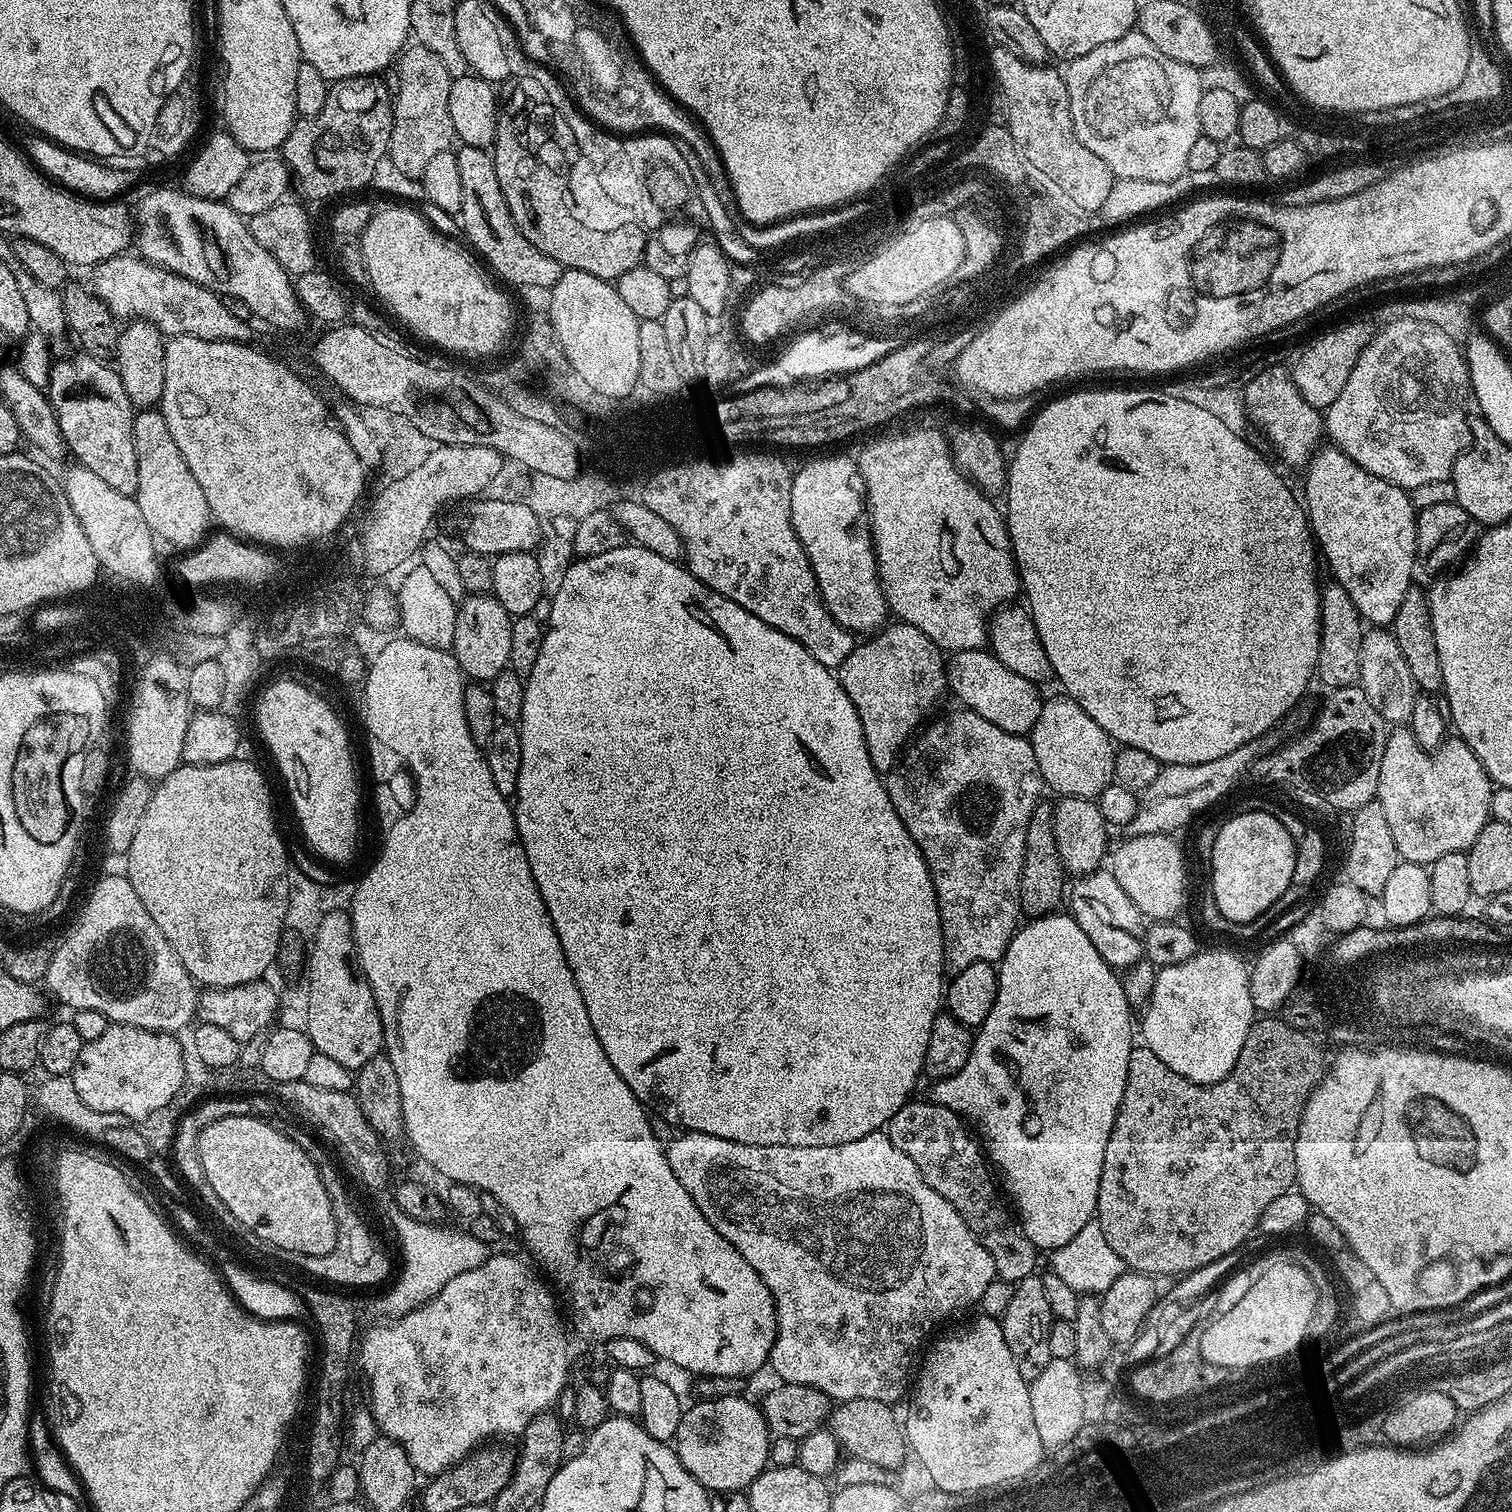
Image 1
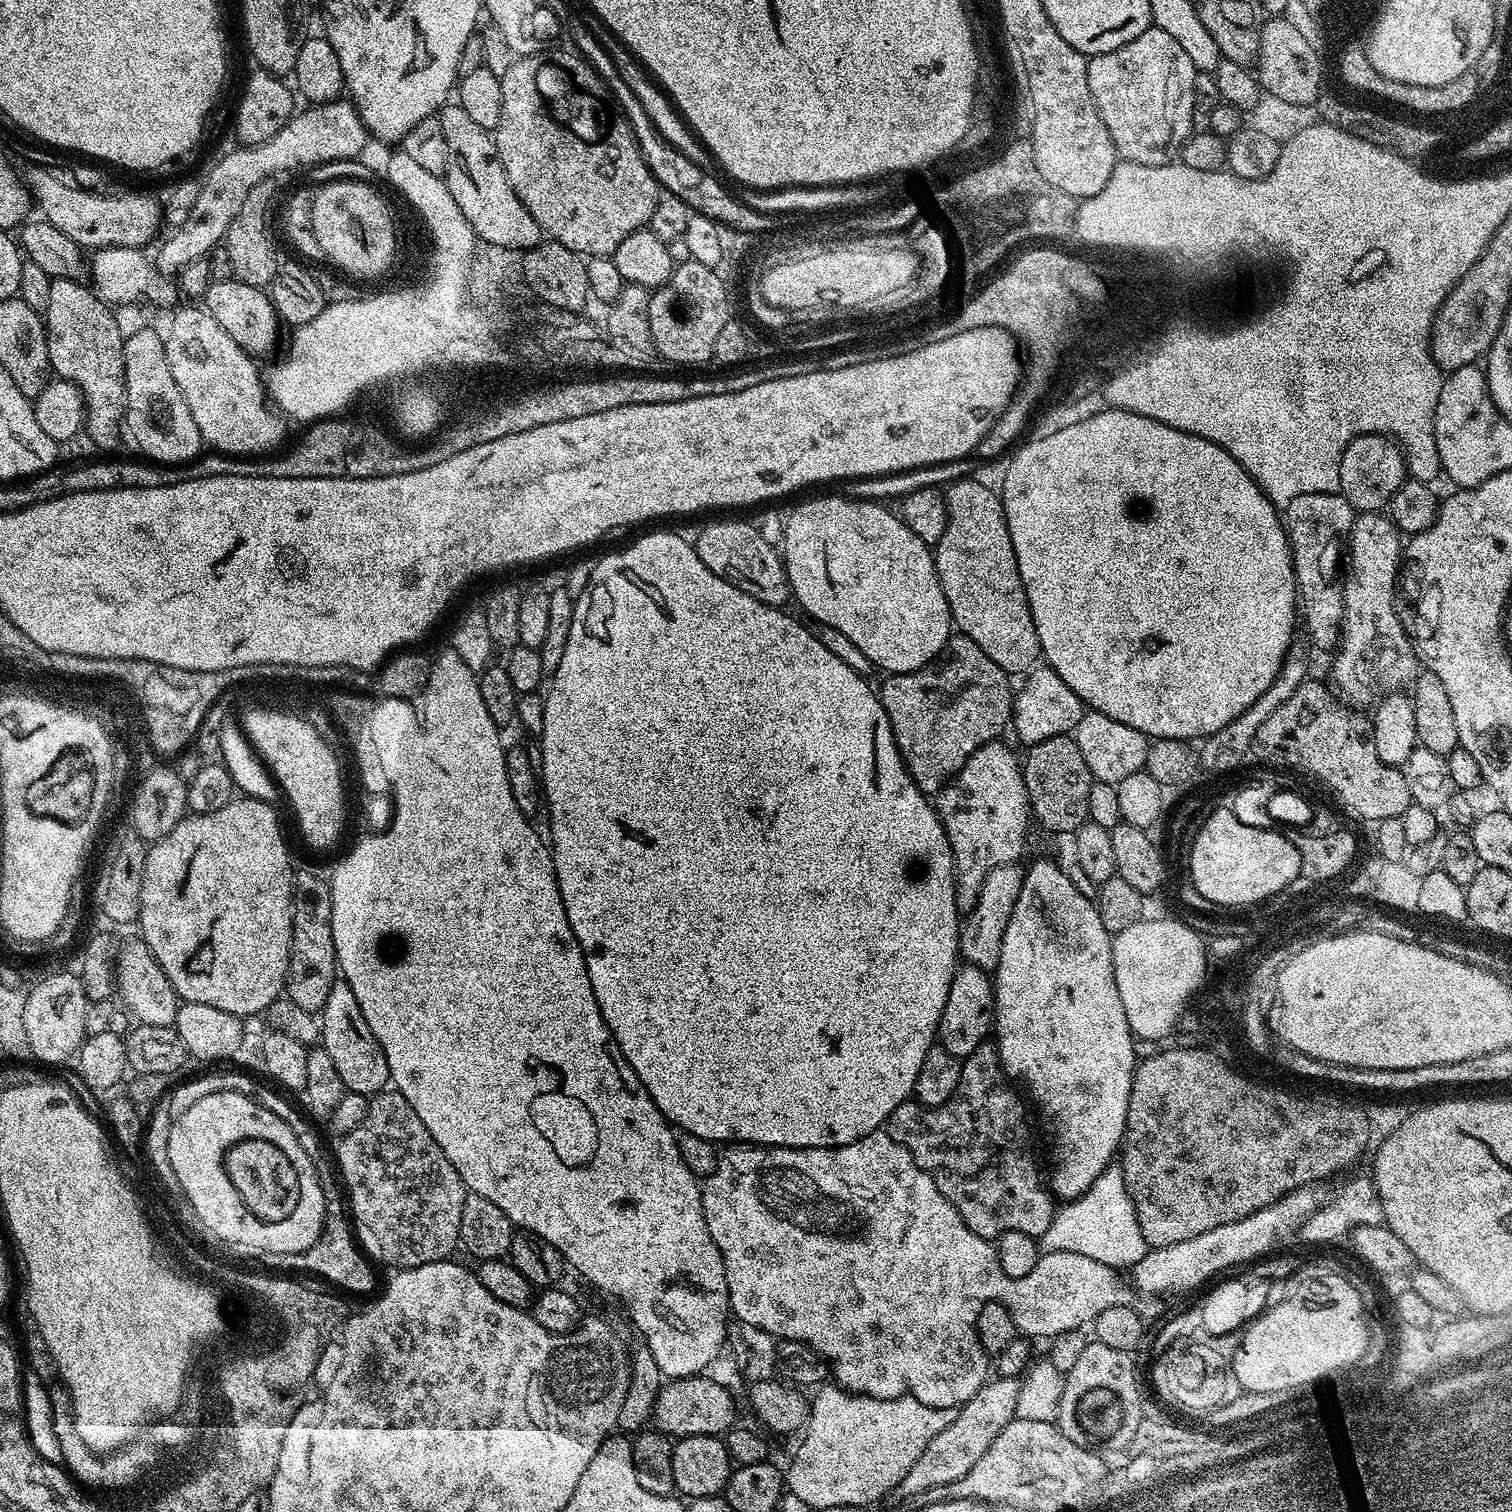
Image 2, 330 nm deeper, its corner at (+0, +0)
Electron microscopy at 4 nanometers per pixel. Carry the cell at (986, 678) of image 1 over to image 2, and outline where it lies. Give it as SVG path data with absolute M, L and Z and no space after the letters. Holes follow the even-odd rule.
M1037 666L1027 673L1024 685L1019 685L1018 691L1015 693L1012 701L1012 723L1011 727L1016 728L1016 736L1024 743L1024 746L1031 746L1038 742L1046 742L1046 738L1054 738L1055 736L1067 736L1075 733L1078 722L1083 718L1086 705L1080 701L1080 696L1071 688L1069 681L1065 677L1060 676L1052 668L1047 666Z

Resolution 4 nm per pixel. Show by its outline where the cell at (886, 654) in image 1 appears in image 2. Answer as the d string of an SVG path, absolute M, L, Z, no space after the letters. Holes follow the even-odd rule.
M954 634L948 640L948 644L932 659L926 666L922 666L913 672L897 672L895 674L888 674L883 677L884 685L879 685L878 695L882 706L886 710L886 718L890 718L890 726L894 734L894 742L900 747L900 753L904 759L904 767L912 776L912 781L917 784L921 790L926 794L939 793L940 789L952 779L953 776L958 775L962 770L962 766L966 766L966 762L970 758L970 754L974 754L974 750L978 750L983 744L989 744L992 740L1001 739L1005 734L1004 731L1009 731L1012 723L1012 701L1014 699L1014 684L1010 681L1009 673L1003 672L998 666L998 662L990 662L990 658L986 658L986 654L982 654L982 650L978 650L975 642L970 642L970 638Z

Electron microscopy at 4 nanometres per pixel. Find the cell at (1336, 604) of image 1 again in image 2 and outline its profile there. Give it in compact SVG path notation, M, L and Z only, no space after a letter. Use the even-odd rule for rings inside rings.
M1339 492L1330 494L1298 494L1283 505L1282 519L1292 548L1292 569L1296 575L1298 612L1308 630L1312 644L1331 653L1340 643L1340 627L1344 624L1344 581L1342 557L1357 513Z

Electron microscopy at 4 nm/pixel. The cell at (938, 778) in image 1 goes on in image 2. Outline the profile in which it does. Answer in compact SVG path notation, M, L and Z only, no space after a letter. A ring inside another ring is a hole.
M1003 739L992 740L989 744L983 744L978 750L974 750L974 754L970 754L970 758L966 762L966 766L962 766L962 770L958 775L953 776L943 788L940 789L934 800L936 813L940 815L942 826L946 830L946 838L950 842L950 850L952 851L952 861L956 867L956 909L962 914L970 913L974 910L974 906L978 902L978 894L982 894L982 882L986 882L986 874L990 874L990 870L994 870L994 866L1002 866L1003 864L1017 863L1024 852L1024 839L1028 836L1028 820L1030 824L1030 809L1028 806L1028 791L1024 785L1024 769L1022 767L1021 757L1015 756L1010 749L1004 745Z

